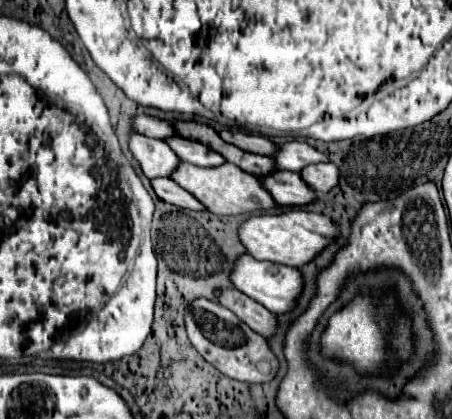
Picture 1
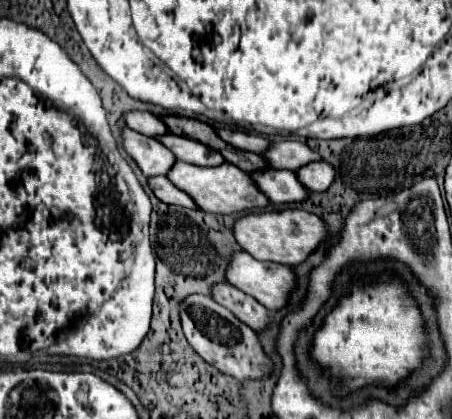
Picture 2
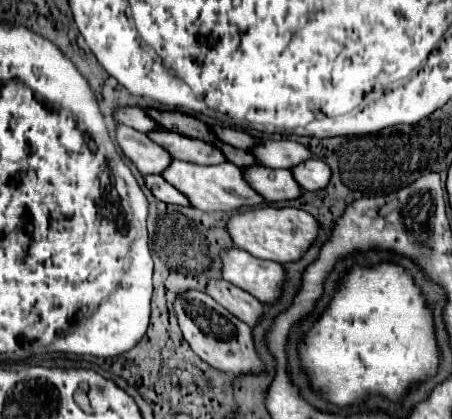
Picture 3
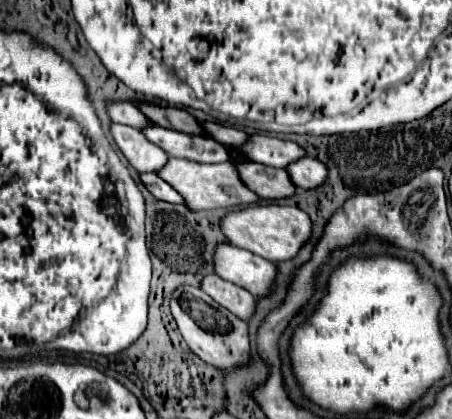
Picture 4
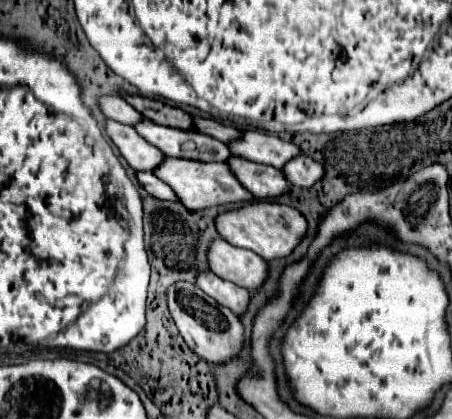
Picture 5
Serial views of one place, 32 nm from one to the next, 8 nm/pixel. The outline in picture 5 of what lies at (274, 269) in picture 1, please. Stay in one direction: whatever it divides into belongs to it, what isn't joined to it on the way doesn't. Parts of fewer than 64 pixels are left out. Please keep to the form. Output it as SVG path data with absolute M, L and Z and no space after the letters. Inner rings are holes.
M214 238L210 242L206 260L216 276L244 286L248 290L258 288L268 272L266 262L258 254L244 248L236 248L224 238Z

